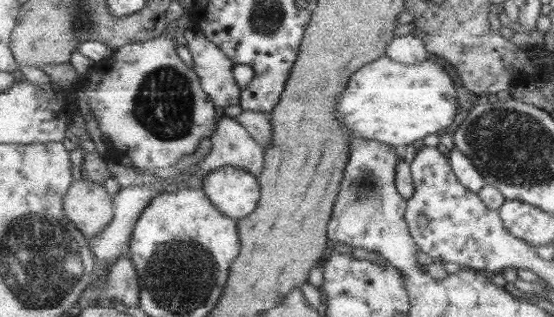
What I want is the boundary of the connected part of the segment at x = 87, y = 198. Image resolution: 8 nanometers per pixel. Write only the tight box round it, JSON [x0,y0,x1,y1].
[64,178,115,241]

